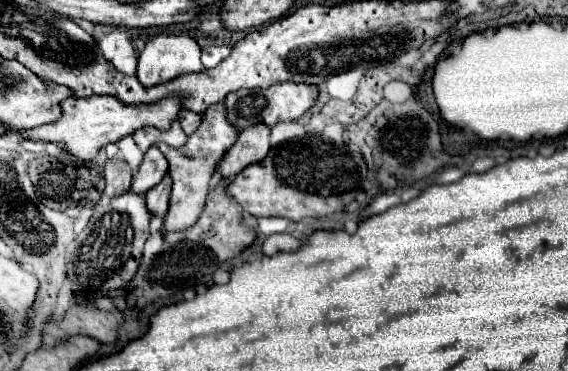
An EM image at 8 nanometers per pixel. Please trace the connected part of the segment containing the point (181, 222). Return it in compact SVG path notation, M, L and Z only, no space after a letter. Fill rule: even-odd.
M217 102L215 106L207 108L207 112L201 114L199 128L187 138L187 142L181 148L157 144L159 150L165 154L165 158L169 160L169 174L173 178L173 194L171 194L169 212L165 216L165 232L163 234L187 230L189 226L193 226L199 220L199 216L205 208L209 180L215 172L215 166L219 164L219 158L223 158L223 154L235 144L237 136L239 136L239 130L235 130L235 126L231 126L231 122L227 122L225 106L221 102Z

